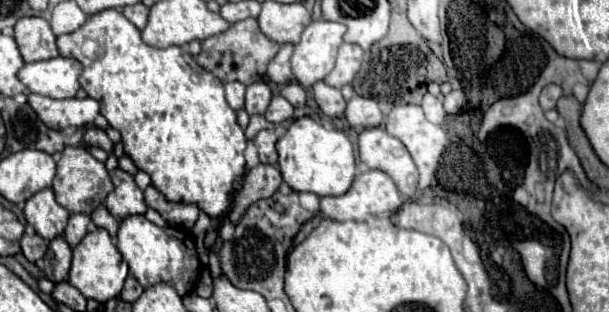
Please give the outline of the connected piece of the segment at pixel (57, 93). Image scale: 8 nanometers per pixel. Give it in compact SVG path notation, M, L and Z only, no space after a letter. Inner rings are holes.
M54 57L46 61L26 63L18 71L18 77L32 93L46 95L52 99L68 99L74 97L80 89L80 73L80 61L68 57Z

